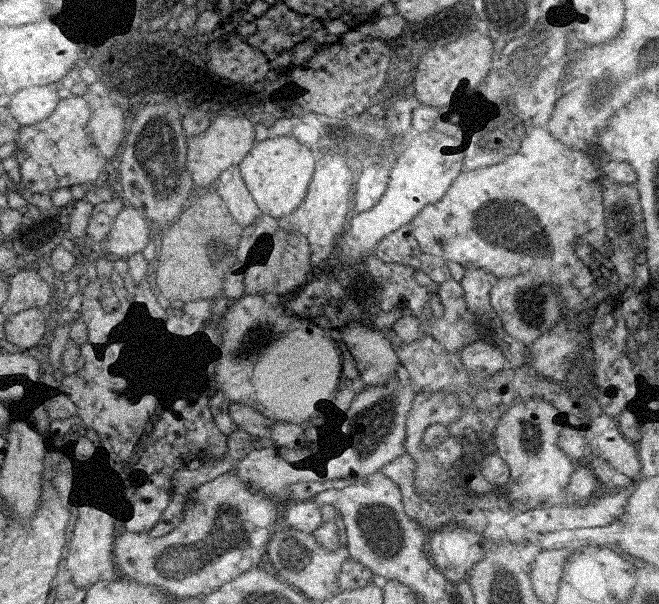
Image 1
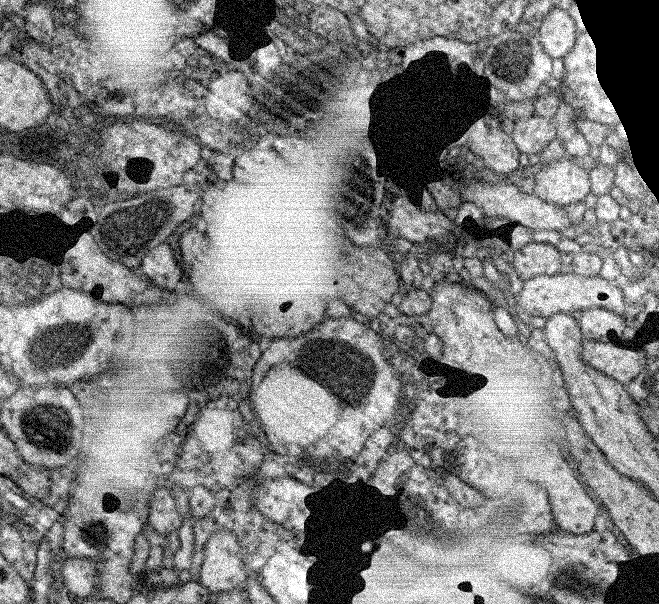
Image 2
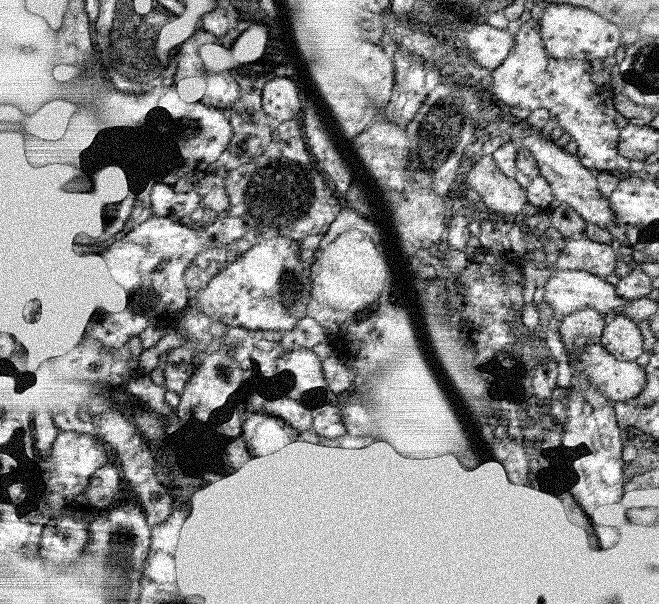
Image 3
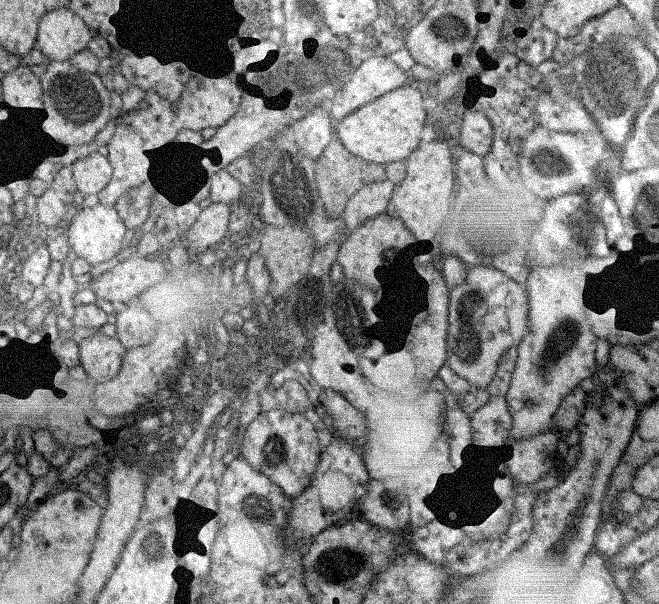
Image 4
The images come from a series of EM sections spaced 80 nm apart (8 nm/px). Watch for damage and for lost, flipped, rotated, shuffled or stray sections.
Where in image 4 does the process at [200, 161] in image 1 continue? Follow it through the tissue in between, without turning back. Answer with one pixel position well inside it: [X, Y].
[374, 77]

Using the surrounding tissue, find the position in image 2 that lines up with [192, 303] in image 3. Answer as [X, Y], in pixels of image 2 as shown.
[171, 483]

